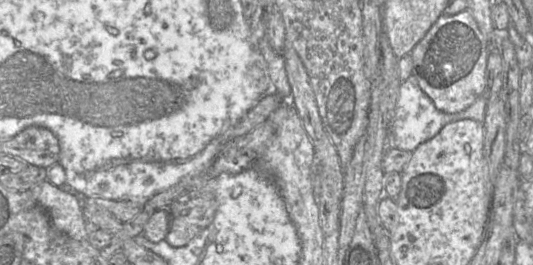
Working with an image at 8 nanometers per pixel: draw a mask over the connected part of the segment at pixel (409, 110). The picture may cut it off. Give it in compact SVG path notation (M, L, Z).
M410 76L407 80L401 82L398 98L389 125L389 141L391 147L400 150L413 152L420 144L432 139L440 130L450 122L462 119L472 119L483 122L487 107L487 99L481 96L467 109L458 113L444 113L439 111L432 100L421 90L416 78Z

